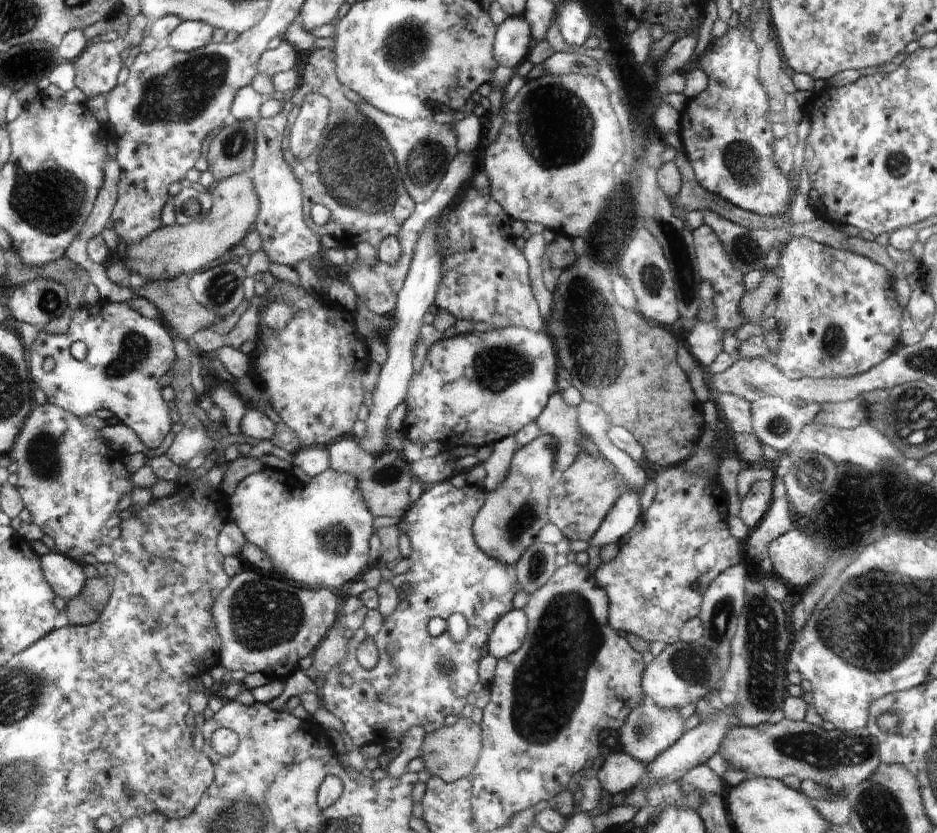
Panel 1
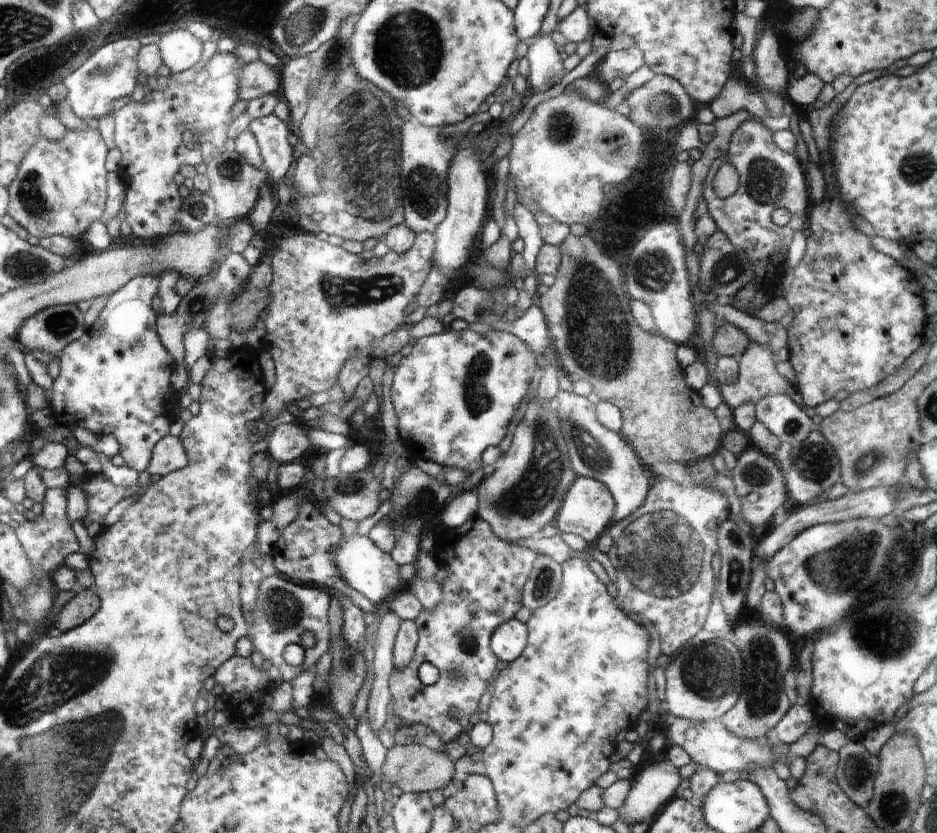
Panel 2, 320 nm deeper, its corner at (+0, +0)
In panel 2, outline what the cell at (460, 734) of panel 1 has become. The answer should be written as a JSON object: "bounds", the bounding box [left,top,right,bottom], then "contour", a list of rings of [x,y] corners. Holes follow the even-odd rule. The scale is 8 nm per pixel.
{"bounds":[381,743,456,794],"contour":[[[416,743],[395,745],[388,749],[381,772],[390,784],[400,788],[403,793],[414,794],[442,791],[456,776],[454,763],[448,757],[447,752],[438,752]]]}

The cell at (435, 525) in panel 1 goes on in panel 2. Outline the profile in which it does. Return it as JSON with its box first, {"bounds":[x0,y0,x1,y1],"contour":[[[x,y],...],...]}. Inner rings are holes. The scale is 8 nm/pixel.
{"bounds":[389,515,540,744],"contour":[[[478,515],[464,522],[462,526],[449,528],[440,527],[442,532],[438,532],[436,536],[436,552],[432,555],[440,558],[438,562],[444,566],[448,575],[440,588],[442,591],[442,602],[433,611],[422,609],[420,614],[415,618],[414,622],[417,626],[419,641],[415,648],[415,658],[401,672],[396,673],[395,669],[390,677],[389,689],[392,695],[392,708],[394,714],[400,719],[407,720],[409,723],[420,723],[430,727],[445,744],[450,740],[456,739],[458,734],[464,732],[464,728],[470,722],[470,716],[478,710],[478,700],[480,696],[486,692],[488,688],[488,680],[492,676],[492,672],[496,670],[496,656],[492,649],[492,636],[496,632],[498,625],[508,619],[513,619],[515,614],[523,606],[522,597],[525,582],[531,573],[534,561],[540,556],[535,550],[521,547],[518,544],[506,542],[504,539],[498,538],[493,533],[491,526]],[[472,604],[480,605],[480,610],[476,614],[470,612]],[[471,627],[475,635],[472,642],[465,643],[459,633],[461,629]],[[423,662],[430,662],[440,671],[439,680],[433,685],[424,685],[418,678],[418,667]],[[456,708],[459,718],[451,718],[450,710]]]}

